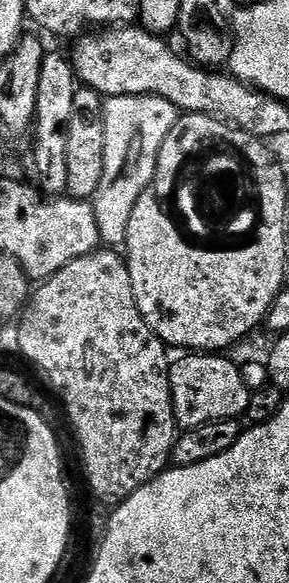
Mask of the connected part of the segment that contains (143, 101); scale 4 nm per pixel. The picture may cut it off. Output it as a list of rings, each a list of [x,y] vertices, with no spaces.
[[[131,94],[105,101],[106,164],[102,167],[102,184],[98,184],[98,192],[90,199],[98,220],[100,240],[105,247],[124,246],[134,204],[138,204],[138,196],[142,196],[150,180],[154,180],[162,140],[166,140],[170,128],[174,128],[177,117],[176,106],[155,94]]]

